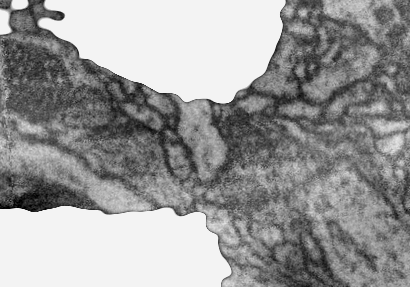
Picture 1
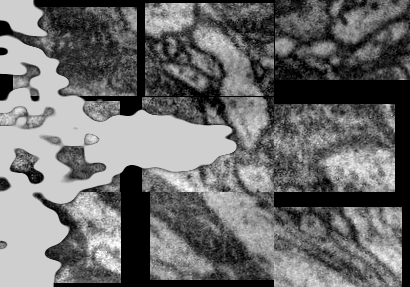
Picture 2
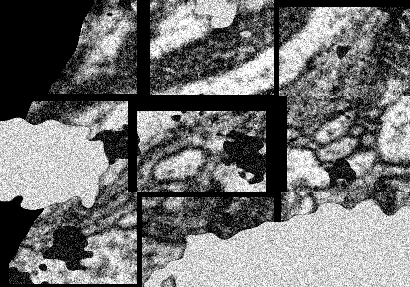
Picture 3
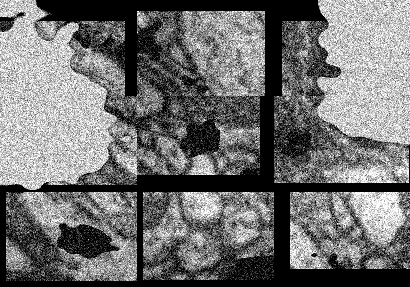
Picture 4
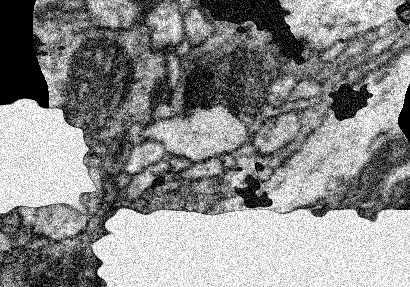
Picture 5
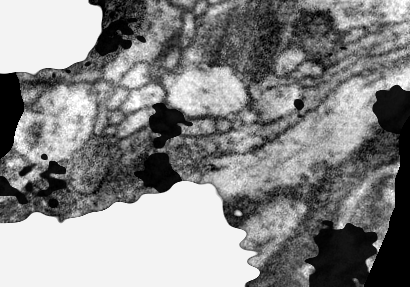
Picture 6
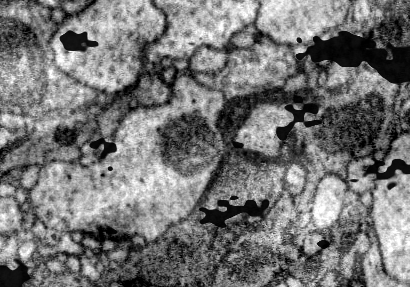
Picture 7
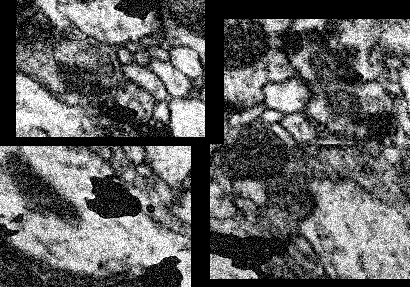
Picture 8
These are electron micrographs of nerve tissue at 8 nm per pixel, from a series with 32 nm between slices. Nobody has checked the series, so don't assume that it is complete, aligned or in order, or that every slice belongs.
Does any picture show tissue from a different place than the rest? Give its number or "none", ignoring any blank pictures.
7

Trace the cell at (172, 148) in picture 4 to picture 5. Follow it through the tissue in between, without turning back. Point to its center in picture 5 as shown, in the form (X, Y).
(151, 151)

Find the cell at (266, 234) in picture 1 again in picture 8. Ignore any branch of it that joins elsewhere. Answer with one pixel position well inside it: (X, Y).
(254, 191)

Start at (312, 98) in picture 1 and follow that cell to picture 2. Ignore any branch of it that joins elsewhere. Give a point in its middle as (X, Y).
(391, 1)

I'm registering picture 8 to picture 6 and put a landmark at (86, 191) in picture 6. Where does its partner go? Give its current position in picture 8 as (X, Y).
(59, 60)

